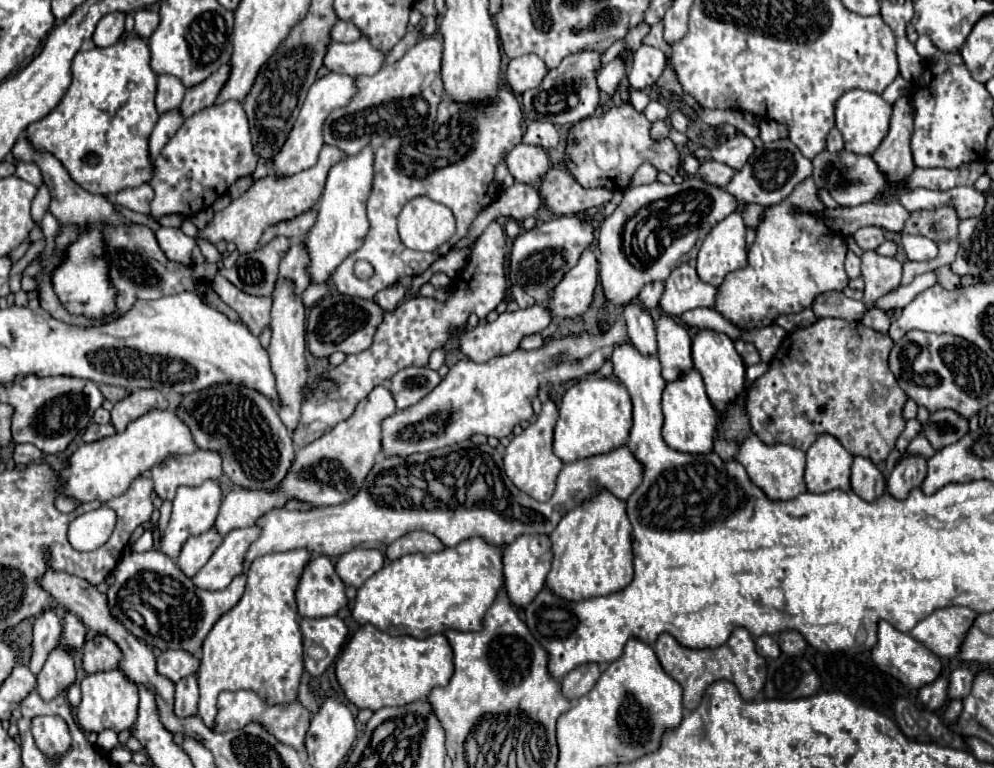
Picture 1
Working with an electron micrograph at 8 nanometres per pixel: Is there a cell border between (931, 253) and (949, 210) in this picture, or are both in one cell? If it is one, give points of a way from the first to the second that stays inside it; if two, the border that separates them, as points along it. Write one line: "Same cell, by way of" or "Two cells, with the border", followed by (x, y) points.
Two cells, with the border (898, 237), (903, 235), (916, 236), (916, 234), (919, 234), (923, 237), (928, 237), (931, 241), (938, 244)

